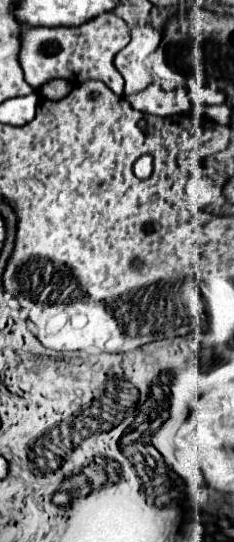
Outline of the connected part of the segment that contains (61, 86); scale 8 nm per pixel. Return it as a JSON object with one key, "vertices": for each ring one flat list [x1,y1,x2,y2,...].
{"vertices":[[53,79,48,81,48,85,40,87,40,93,44,97,48,97,48,99,60,99,60,97,64,97,68,93,68,89,70,89,70,85,65,80]]}

